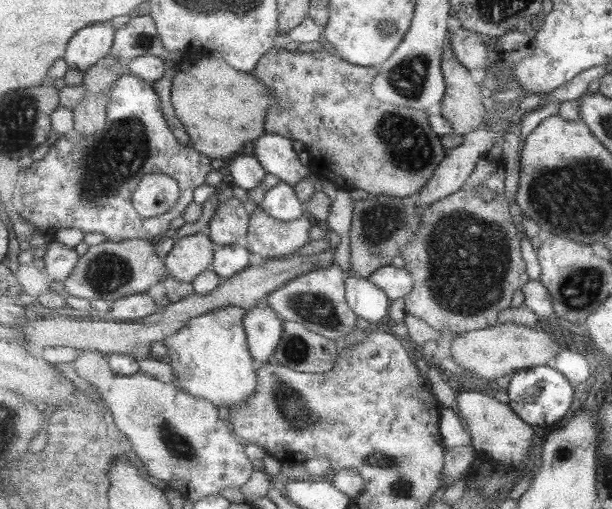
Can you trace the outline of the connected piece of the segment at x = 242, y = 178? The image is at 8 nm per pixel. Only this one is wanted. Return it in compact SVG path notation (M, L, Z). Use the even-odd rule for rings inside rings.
M243 153L231 161L229 170L233 184L247 192L258 189L268 174L255 155L249 156Z

